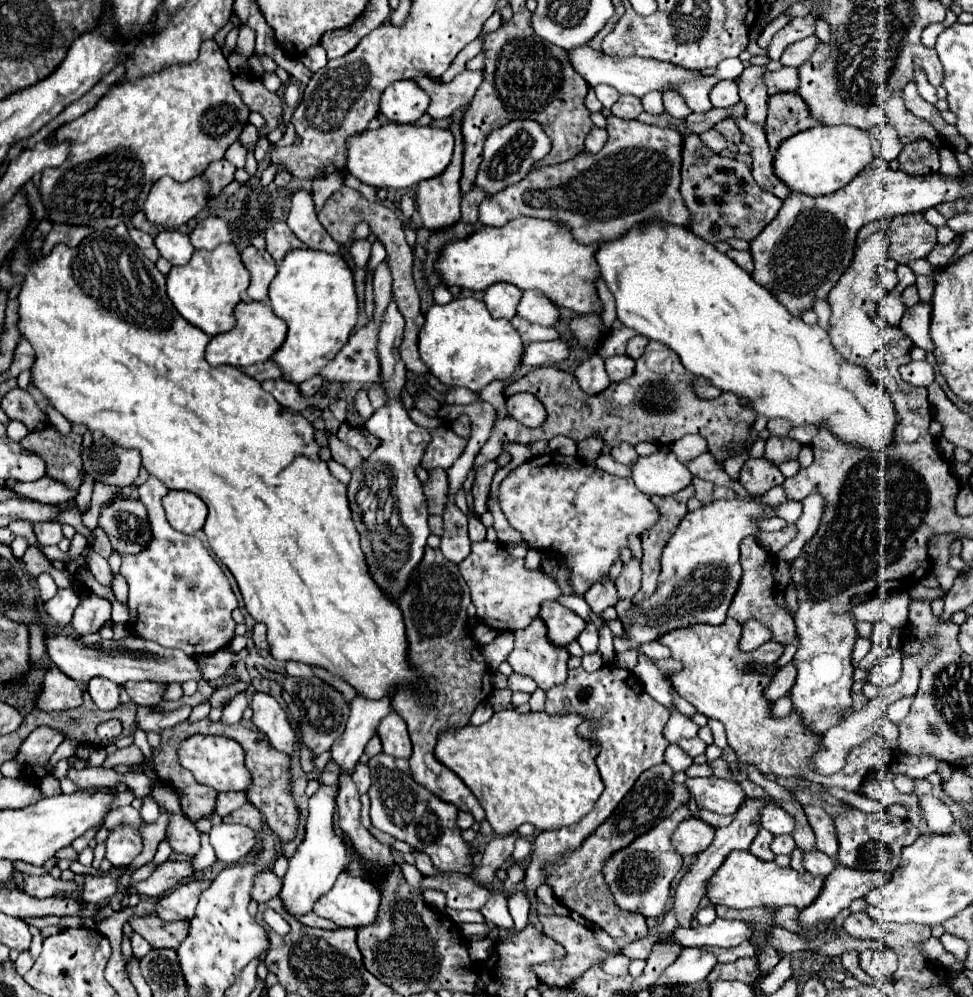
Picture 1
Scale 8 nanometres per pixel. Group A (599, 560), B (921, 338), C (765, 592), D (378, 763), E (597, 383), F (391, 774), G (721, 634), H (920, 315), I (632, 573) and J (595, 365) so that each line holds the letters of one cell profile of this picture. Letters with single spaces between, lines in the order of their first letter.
A
B H
C
D F
E J
G
I

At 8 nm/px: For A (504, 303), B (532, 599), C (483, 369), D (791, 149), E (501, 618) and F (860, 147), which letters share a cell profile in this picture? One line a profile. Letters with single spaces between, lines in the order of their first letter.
A
B E
C
D F

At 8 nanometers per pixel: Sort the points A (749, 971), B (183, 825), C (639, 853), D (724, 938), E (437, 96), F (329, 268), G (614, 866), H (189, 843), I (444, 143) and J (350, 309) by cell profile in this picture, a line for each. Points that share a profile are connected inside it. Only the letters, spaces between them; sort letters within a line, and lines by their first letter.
A
B H
C G
D
E
F J
I

